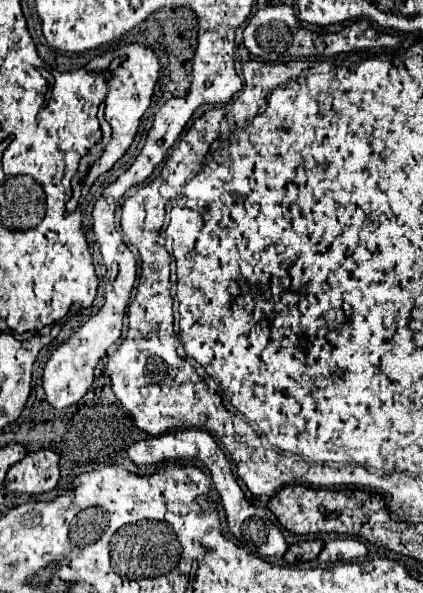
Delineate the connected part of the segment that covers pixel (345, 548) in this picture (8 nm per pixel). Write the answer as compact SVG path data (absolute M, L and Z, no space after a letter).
M334 539L334 541L326 543L318 561L338 563L338 561L352 561L362 555L366 555L366 547L358 539Z

